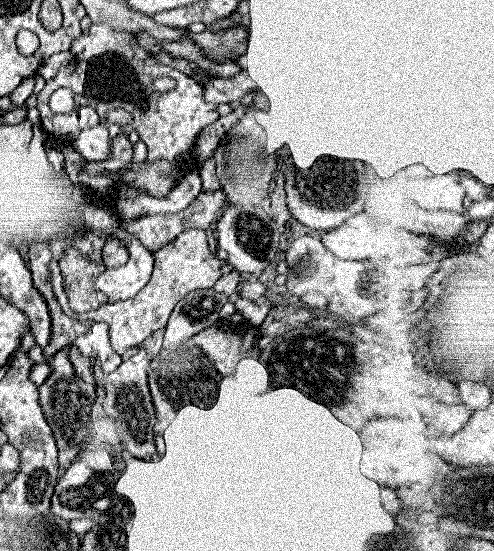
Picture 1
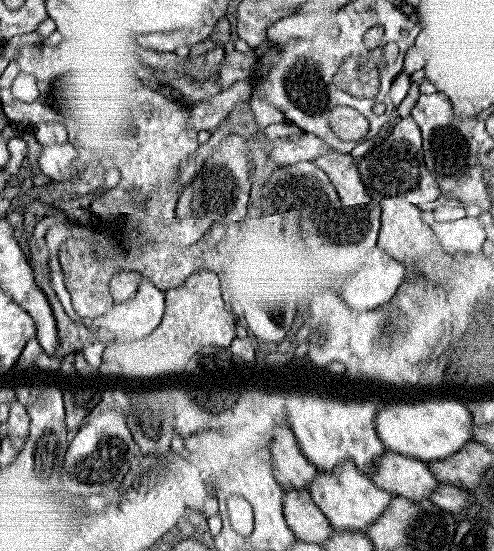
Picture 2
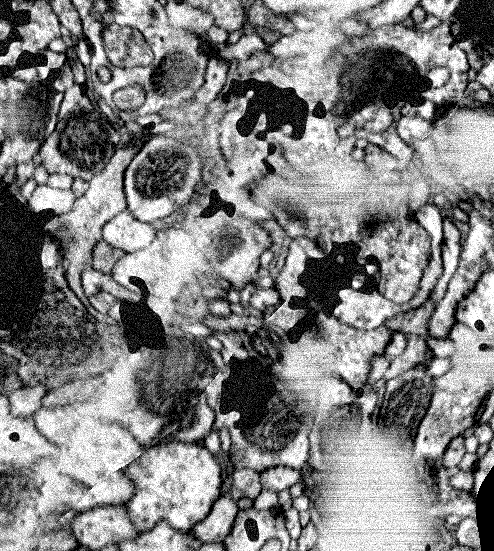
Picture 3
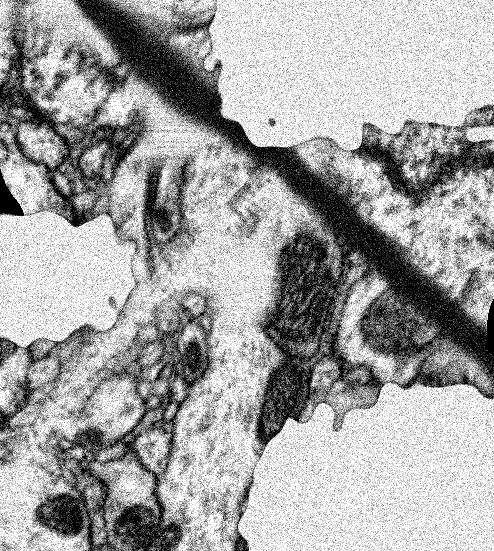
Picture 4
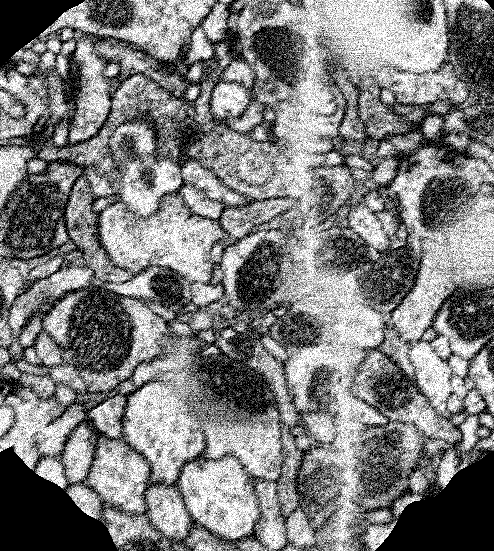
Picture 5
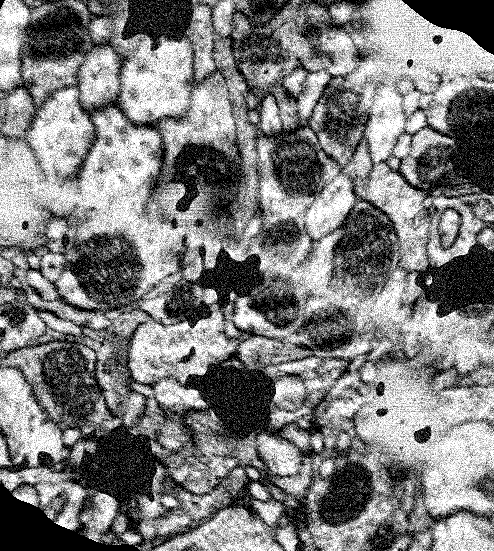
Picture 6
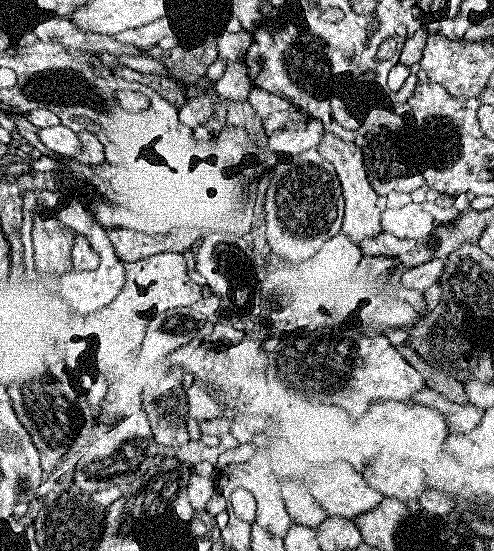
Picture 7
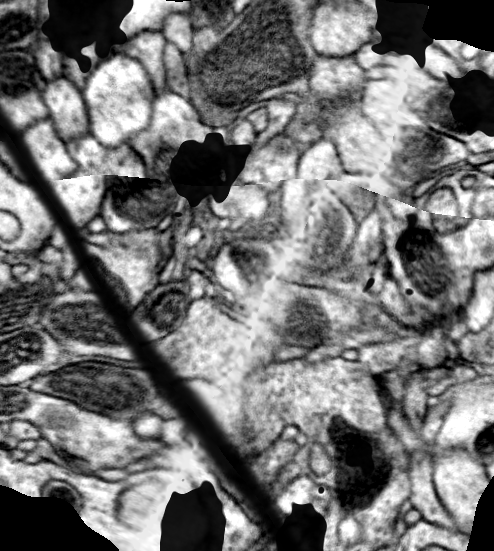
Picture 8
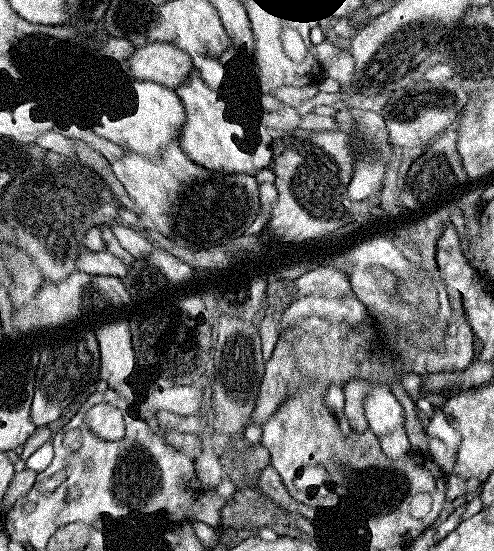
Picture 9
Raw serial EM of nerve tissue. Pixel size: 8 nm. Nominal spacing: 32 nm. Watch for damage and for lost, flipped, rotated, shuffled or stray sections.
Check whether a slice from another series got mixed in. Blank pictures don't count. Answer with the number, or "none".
4

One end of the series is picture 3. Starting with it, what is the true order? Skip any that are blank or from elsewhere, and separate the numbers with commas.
3, 8, 2, 1, 7, 9, 5, 6

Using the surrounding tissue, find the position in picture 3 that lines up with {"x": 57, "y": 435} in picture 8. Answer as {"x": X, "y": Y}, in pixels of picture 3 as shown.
{"x": 459, "y": 423}

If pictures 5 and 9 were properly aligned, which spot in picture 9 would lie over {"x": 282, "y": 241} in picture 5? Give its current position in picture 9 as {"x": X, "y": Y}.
{"x": 242, "y": 322}

